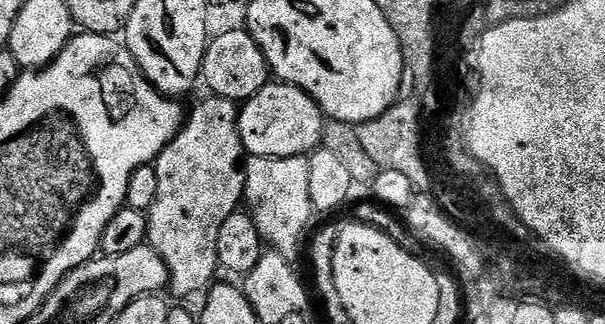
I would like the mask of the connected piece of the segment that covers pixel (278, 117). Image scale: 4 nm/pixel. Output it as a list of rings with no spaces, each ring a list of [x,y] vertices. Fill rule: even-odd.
[[[268,83],[239,109],[239,134],[244,150],[252,157],[301,157],[310,154],[323,140],[325,114],[304,89],[286,83]]]

